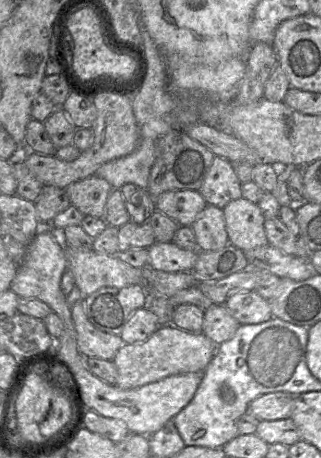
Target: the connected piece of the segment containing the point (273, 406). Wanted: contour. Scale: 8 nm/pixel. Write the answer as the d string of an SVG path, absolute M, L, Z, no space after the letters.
M286 392L261 395L250 403L248 413L260 421L291 418L295 396Z

